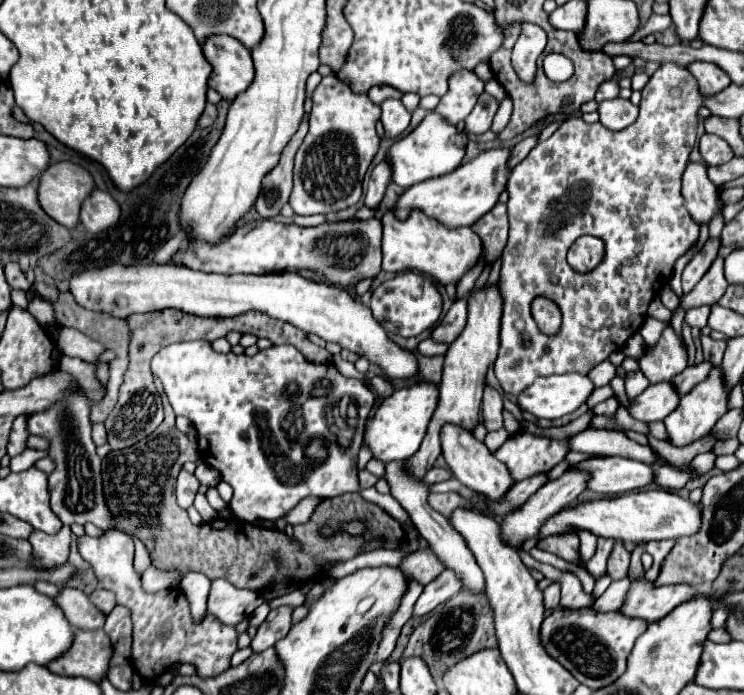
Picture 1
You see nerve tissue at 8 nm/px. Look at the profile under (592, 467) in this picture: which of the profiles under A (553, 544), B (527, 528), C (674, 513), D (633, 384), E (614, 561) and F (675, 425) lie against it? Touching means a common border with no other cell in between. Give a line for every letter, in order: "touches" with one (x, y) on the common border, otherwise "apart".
A: apart
B: touches (582, 471)
C: touches (631, 490)
D: apart
E: apart
F: apart

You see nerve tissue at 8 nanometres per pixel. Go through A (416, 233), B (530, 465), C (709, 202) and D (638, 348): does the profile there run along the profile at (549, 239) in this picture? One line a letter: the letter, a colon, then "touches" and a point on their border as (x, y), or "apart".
A: apart
B: apart
C: touches (684, 199)
D: touches (628, 339)

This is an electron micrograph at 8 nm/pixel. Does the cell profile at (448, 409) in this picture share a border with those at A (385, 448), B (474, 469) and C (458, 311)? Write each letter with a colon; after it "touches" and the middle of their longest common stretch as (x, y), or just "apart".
A: touches (427, 425)
B: touches (450, 423)
C: touches (466, 321)

